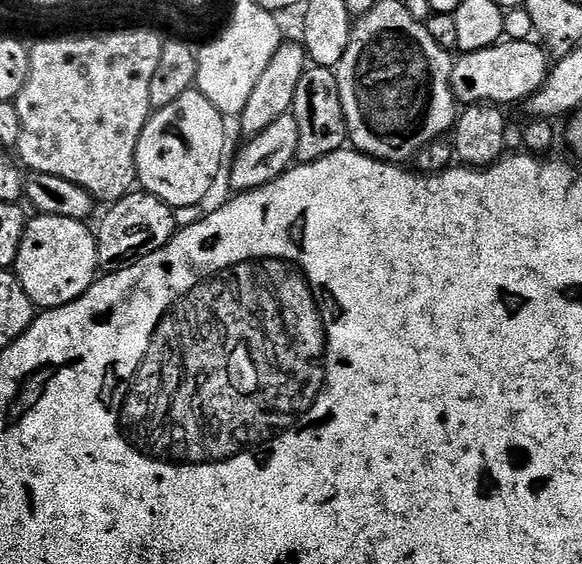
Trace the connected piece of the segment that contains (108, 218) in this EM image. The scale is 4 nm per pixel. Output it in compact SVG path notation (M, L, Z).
M133 190L121 200L115 201L112 208L100 220L100 229L95 229L96 263L101 269L108 272L119 272L129 264L156 252L166 246L176 235L178 223L173 209L163 204L157 196L152 196L143 190Z

